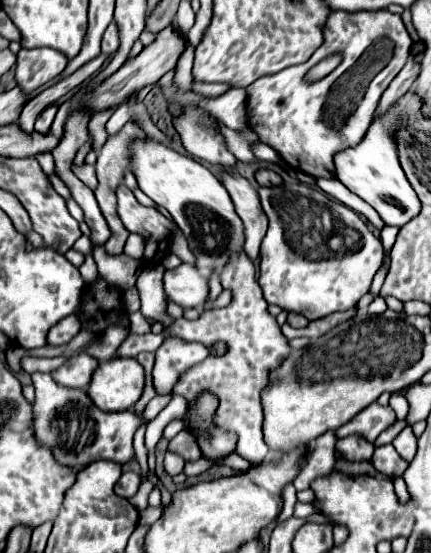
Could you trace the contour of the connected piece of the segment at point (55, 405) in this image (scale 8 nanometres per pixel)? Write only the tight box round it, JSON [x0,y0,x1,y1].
[35,372,141,466]

